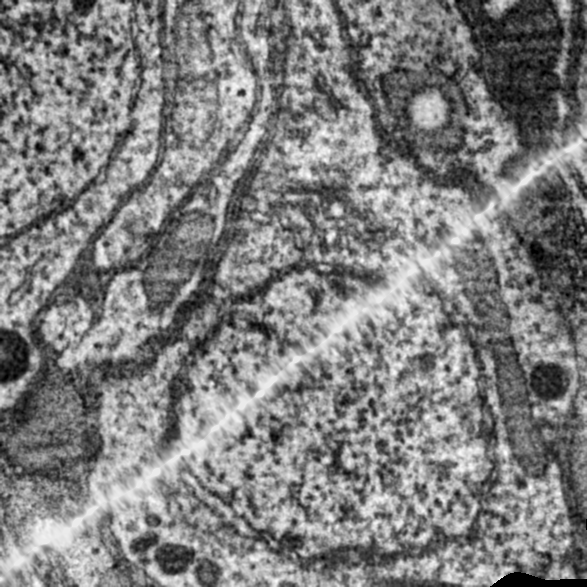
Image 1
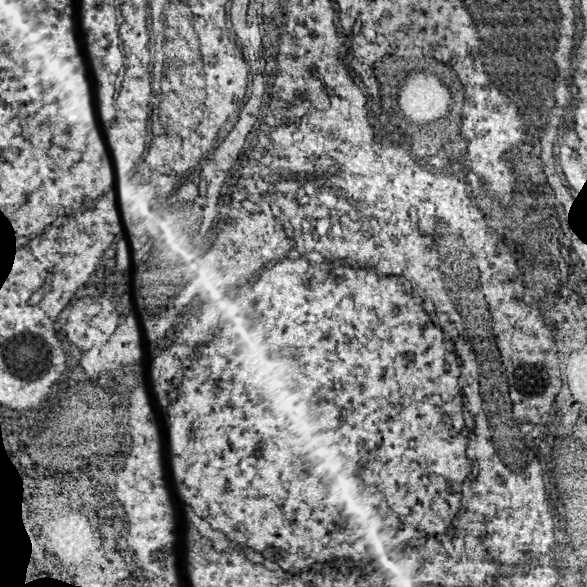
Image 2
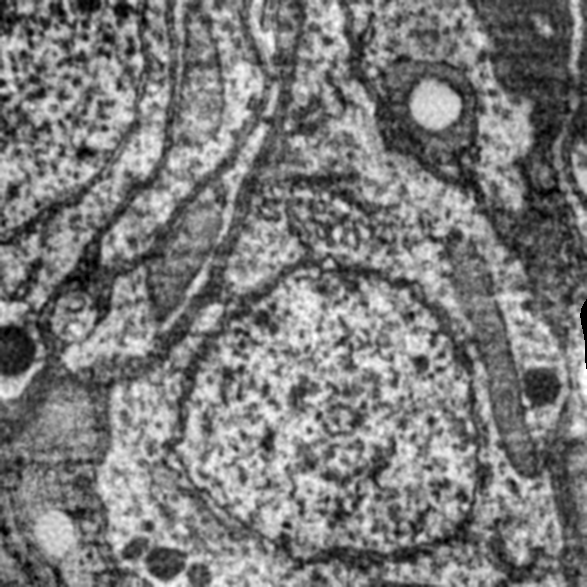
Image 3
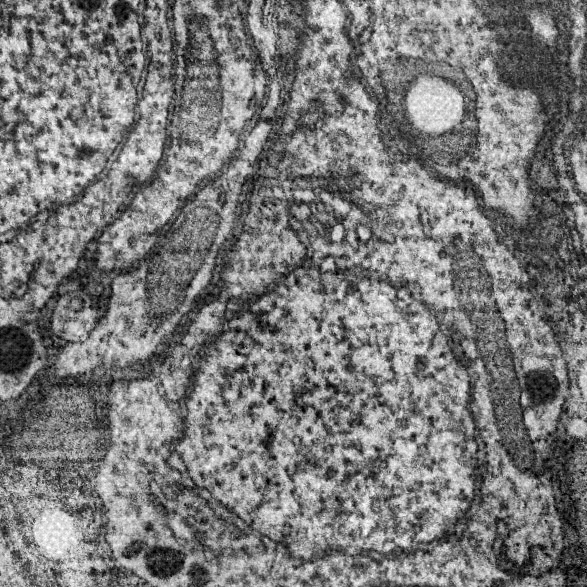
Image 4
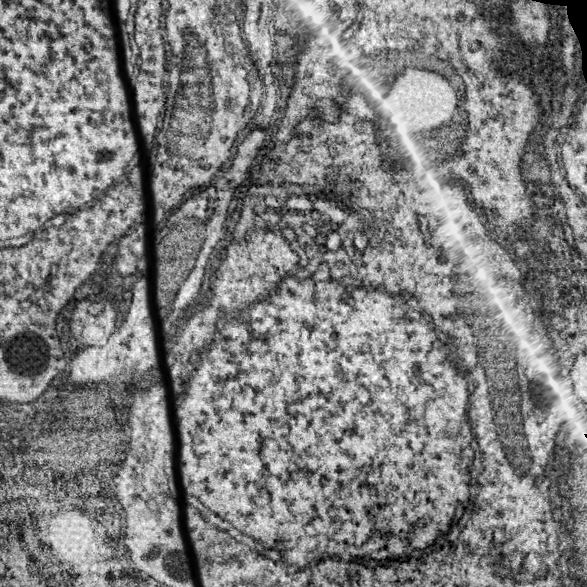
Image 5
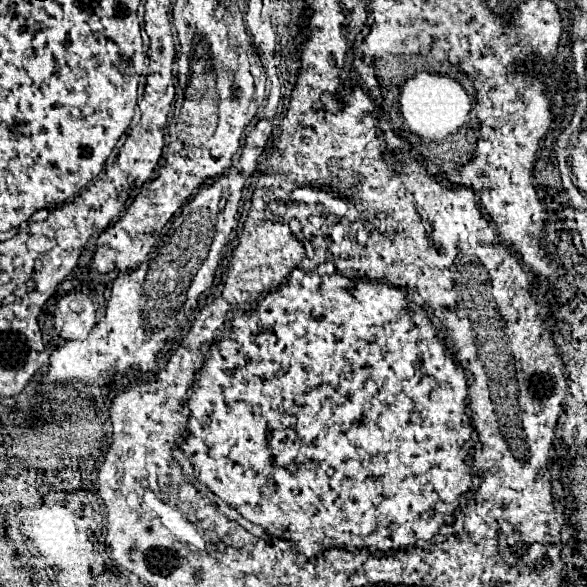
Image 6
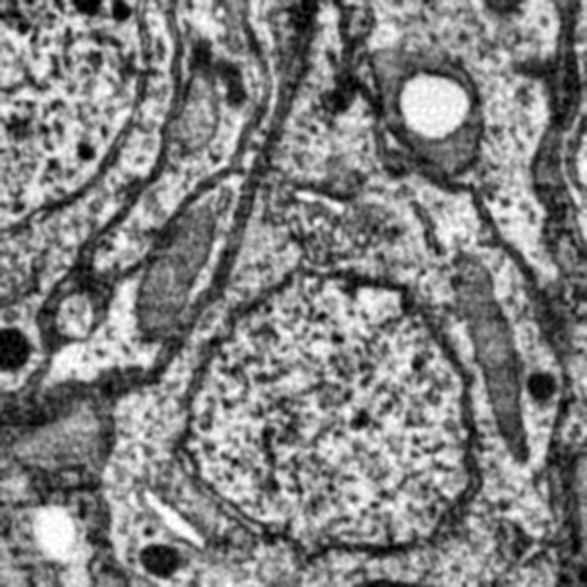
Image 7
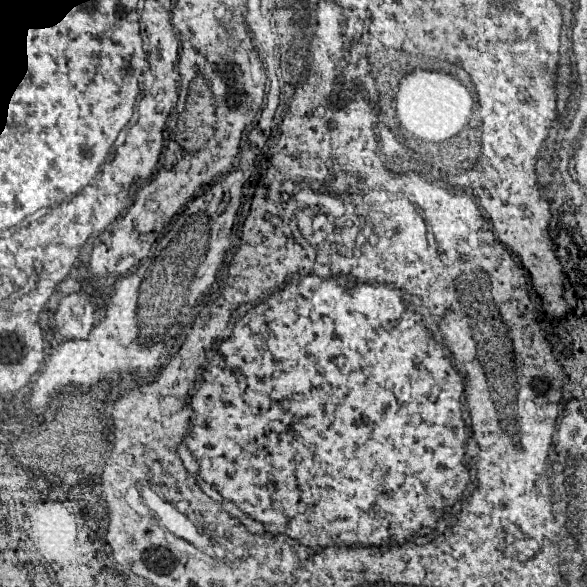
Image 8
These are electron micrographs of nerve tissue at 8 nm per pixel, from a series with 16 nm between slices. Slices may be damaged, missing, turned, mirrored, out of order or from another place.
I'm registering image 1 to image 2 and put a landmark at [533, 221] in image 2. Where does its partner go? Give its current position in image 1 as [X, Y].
[550, 223]

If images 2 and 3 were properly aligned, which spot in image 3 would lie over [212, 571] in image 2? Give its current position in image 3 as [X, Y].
[230, 561]

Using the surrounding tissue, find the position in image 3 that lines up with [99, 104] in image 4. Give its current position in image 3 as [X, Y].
[99, 104]

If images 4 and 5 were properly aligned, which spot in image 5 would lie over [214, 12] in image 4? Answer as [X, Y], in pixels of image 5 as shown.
[210, 20]

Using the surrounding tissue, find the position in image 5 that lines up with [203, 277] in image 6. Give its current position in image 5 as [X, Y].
[191, 287]

